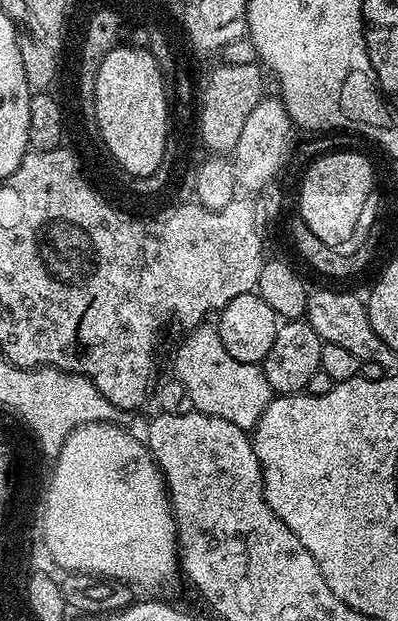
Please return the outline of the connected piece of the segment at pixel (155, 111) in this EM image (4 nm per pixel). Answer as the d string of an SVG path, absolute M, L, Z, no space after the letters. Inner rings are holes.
M117 44L98 67L95 104L102 133L108 137L110 151L117 152L134 171L144 173L155 168L158 147L164 146L164 119L170 115L164 76L165 70L153 50L135 44Z

